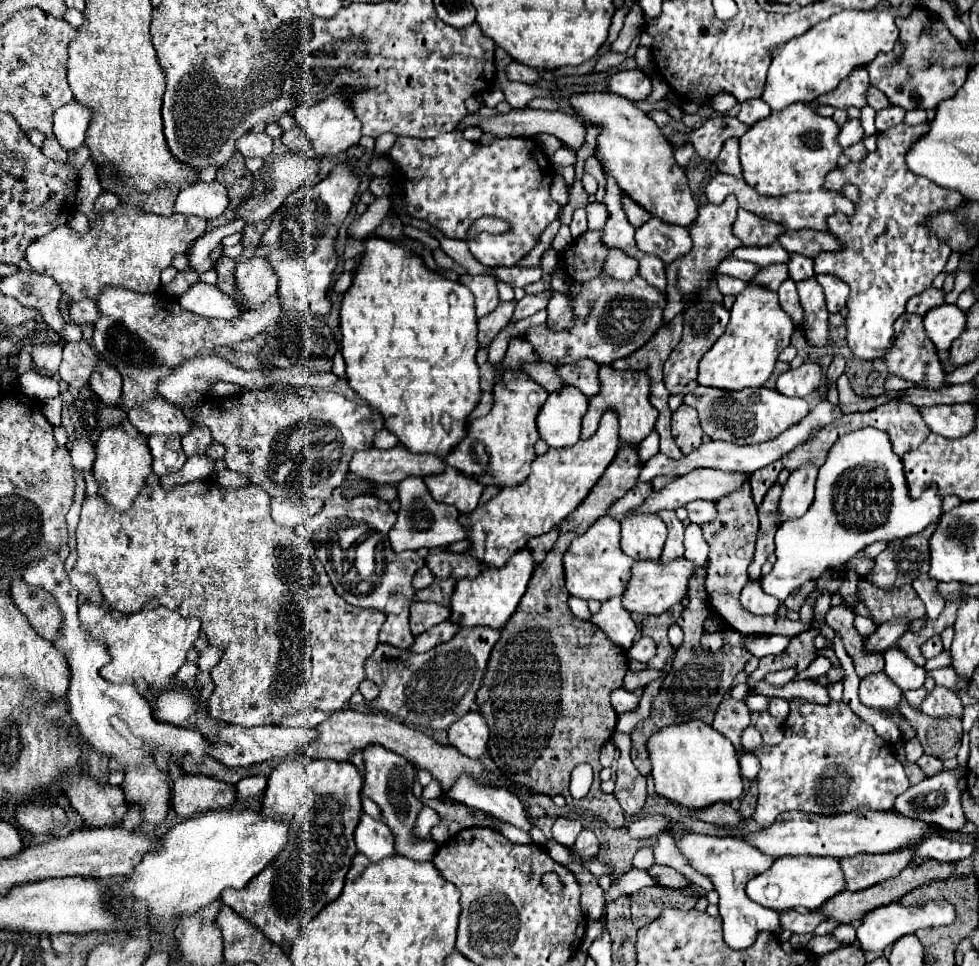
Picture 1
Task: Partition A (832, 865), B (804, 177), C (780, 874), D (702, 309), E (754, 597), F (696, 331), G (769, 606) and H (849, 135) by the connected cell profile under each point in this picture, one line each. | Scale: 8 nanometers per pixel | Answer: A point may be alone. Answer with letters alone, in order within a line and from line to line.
A C
B
D F
E G
H

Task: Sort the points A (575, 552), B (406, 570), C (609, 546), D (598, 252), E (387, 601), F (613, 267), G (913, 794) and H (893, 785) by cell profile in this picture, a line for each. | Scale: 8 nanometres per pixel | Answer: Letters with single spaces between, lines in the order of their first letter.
A C
B E
D
F
G
H

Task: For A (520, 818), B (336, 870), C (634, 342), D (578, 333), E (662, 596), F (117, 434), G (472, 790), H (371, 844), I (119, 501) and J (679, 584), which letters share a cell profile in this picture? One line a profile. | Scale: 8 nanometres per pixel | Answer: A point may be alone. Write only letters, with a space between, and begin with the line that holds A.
A G
B
C D
E J
F I
H

